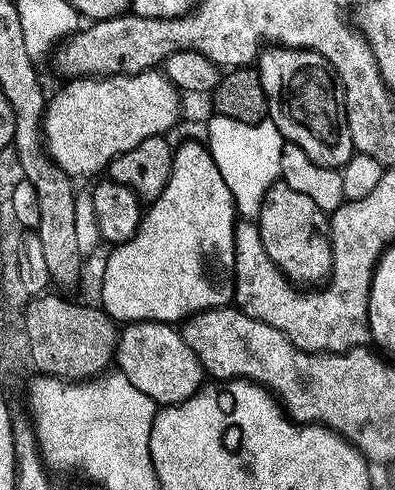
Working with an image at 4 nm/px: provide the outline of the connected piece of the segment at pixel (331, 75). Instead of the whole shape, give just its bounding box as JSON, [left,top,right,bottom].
[257,45,355,169]

